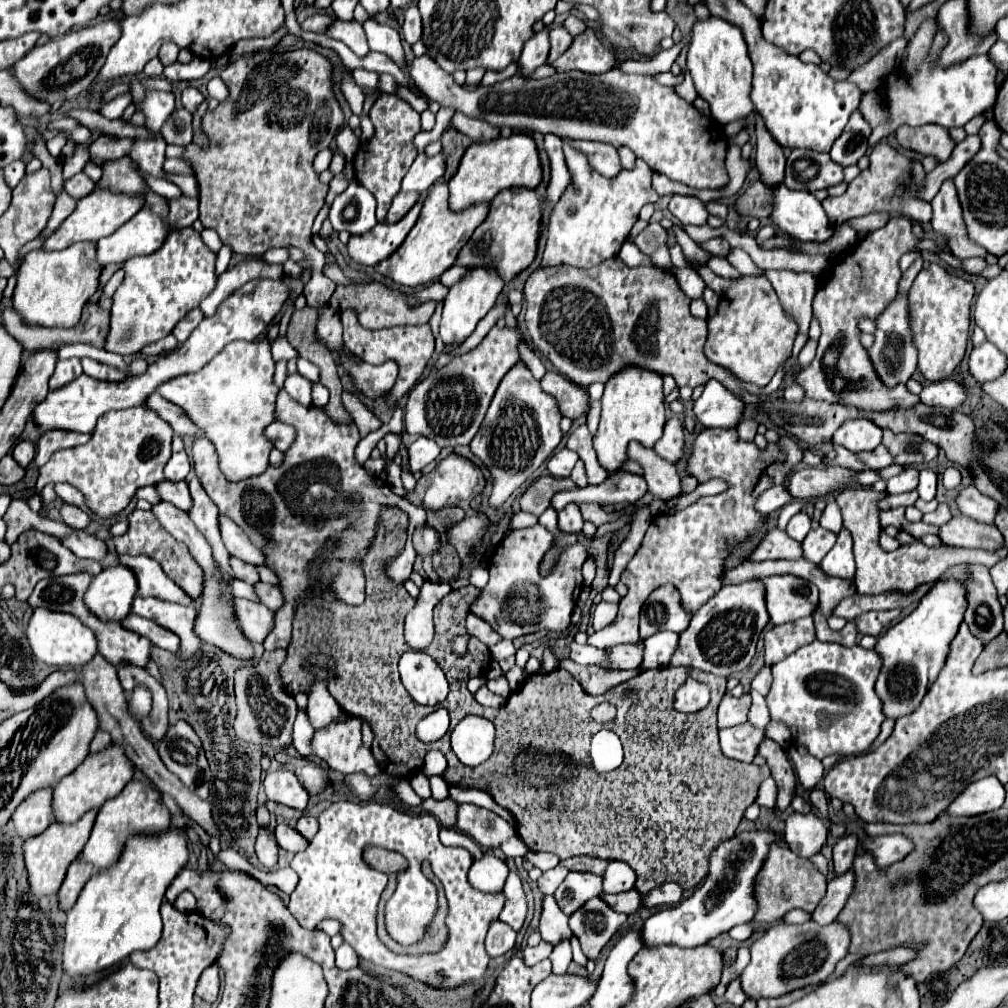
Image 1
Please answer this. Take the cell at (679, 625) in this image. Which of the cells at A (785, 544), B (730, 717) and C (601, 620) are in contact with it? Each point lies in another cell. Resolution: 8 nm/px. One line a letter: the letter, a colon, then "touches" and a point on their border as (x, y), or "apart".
A: apart
B: apart
C: apart

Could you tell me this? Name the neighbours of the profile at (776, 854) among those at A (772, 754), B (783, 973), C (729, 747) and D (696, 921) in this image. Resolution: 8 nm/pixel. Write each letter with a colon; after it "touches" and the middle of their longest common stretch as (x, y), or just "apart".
A: apart
B: touches (774, 922)
C: apart
D: touches (754, 882)

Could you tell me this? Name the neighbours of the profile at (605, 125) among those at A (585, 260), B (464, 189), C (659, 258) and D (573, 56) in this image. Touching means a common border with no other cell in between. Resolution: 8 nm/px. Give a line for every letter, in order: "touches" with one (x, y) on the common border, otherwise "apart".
A: touches (646, 163)
B: touches (522, 131)
C: apart
D: touches (585, 72)

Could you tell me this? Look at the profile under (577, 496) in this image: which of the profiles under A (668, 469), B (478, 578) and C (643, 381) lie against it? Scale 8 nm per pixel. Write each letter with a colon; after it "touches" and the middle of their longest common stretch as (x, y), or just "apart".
A: touches (646, 483)
B: apart
C: touches (614, 474)

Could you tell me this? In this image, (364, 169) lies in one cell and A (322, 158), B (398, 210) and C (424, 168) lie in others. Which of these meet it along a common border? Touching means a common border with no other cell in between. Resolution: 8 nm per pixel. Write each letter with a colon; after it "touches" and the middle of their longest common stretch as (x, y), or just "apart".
A: apart
B: touches (390, 205)
C: touches (408, 170)

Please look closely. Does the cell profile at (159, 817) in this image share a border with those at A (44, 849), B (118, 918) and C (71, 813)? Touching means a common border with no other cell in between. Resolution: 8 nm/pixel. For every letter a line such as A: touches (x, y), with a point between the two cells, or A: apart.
A: touches (90, 832)
B: touches (125, 841)
C: touches (116, 794)

